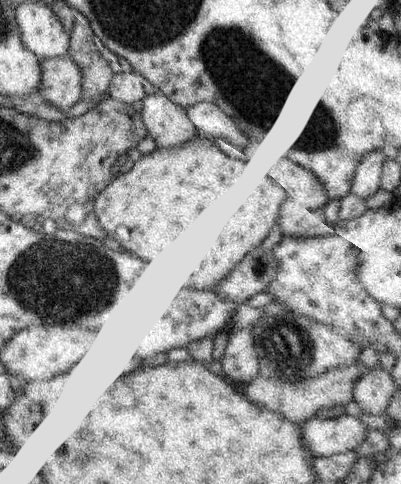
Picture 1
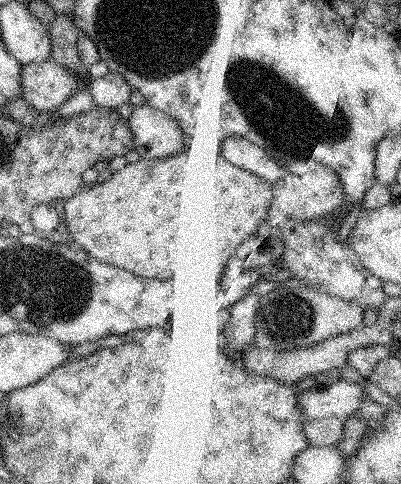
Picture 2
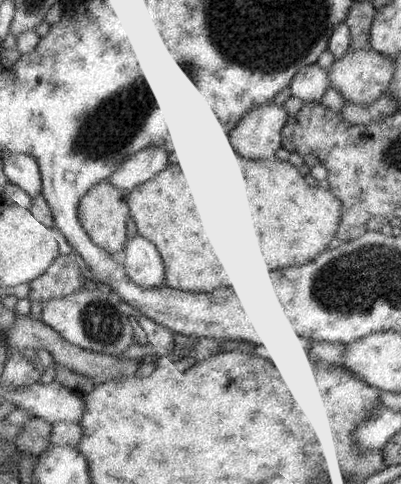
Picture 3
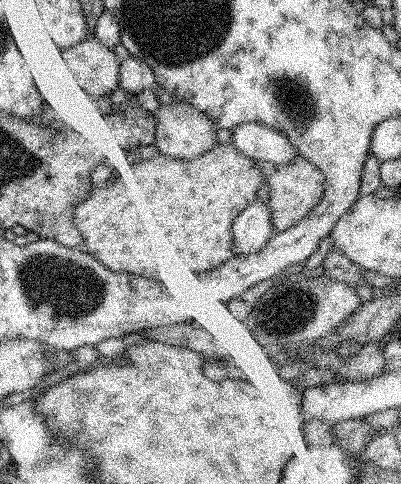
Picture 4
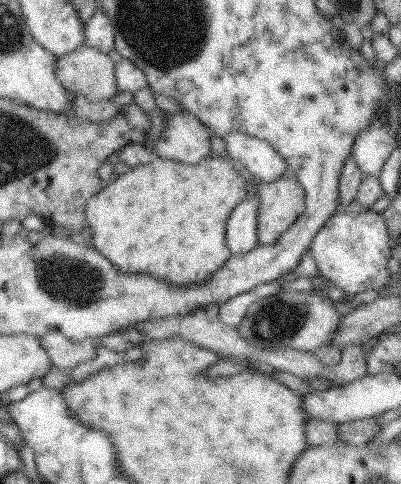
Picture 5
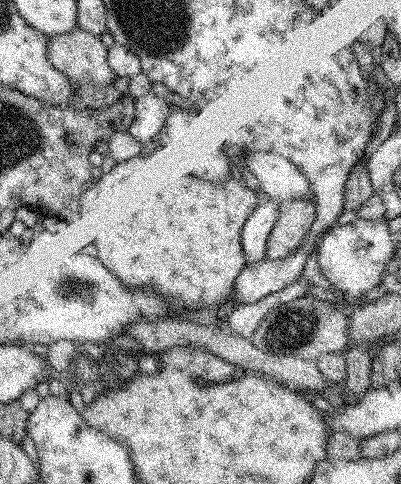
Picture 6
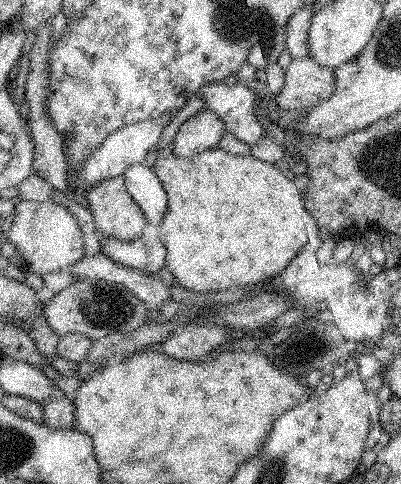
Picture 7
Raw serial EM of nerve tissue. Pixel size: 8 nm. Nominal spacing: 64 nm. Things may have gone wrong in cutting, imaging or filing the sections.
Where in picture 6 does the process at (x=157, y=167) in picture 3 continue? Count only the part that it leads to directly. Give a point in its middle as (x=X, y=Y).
(x=279, y=179)

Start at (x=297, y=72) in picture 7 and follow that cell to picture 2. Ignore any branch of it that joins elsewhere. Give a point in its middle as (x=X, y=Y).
(x=47, y=86)

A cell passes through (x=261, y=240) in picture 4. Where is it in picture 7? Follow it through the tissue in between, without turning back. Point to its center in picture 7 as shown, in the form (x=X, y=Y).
(x=142, y=182)

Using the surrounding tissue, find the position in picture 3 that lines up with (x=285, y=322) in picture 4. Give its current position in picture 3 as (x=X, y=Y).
(x=98, y=329)

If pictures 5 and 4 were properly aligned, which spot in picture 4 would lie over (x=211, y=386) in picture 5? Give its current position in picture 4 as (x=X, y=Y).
(x=206, y=389)

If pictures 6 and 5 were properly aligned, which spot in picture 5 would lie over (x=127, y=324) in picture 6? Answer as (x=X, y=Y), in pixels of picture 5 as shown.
(x=121, y=317)

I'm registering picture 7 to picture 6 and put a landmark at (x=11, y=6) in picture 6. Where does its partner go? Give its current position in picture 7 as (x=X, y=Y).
(x=377, y=40)

